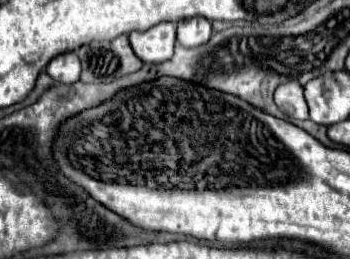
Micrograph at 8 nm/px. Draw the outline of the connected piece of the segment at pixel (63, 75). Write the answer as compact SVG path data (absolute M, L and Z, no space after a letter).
M62 53L58 57L54 57L48 67L46 73L56 81L56 83L76 83L80 77L80 63L76 53Z

